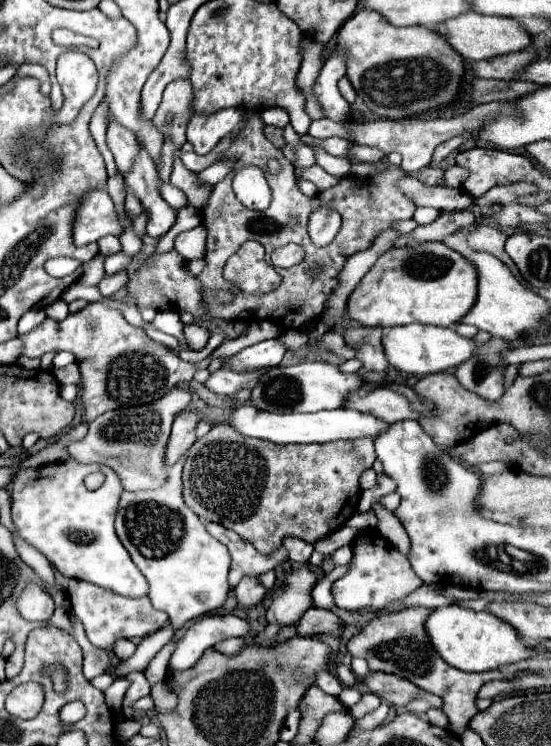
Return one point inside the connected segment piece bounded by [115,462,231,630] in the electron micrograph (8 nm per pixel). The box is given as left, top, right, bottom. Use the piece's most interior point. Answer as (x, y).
(187, 568)

